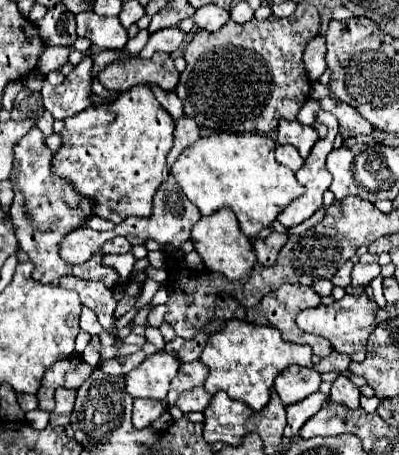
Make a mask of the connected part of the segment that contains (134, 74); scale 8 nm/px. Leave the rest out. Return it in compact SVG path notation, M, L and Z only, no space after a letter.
M159 52L149 60L139 56L131 56L129 60L117 60L101 70L97 78L111 92L125 92L135 84L155 84L163 90L175 90L179 82L179 72L171 56Z

